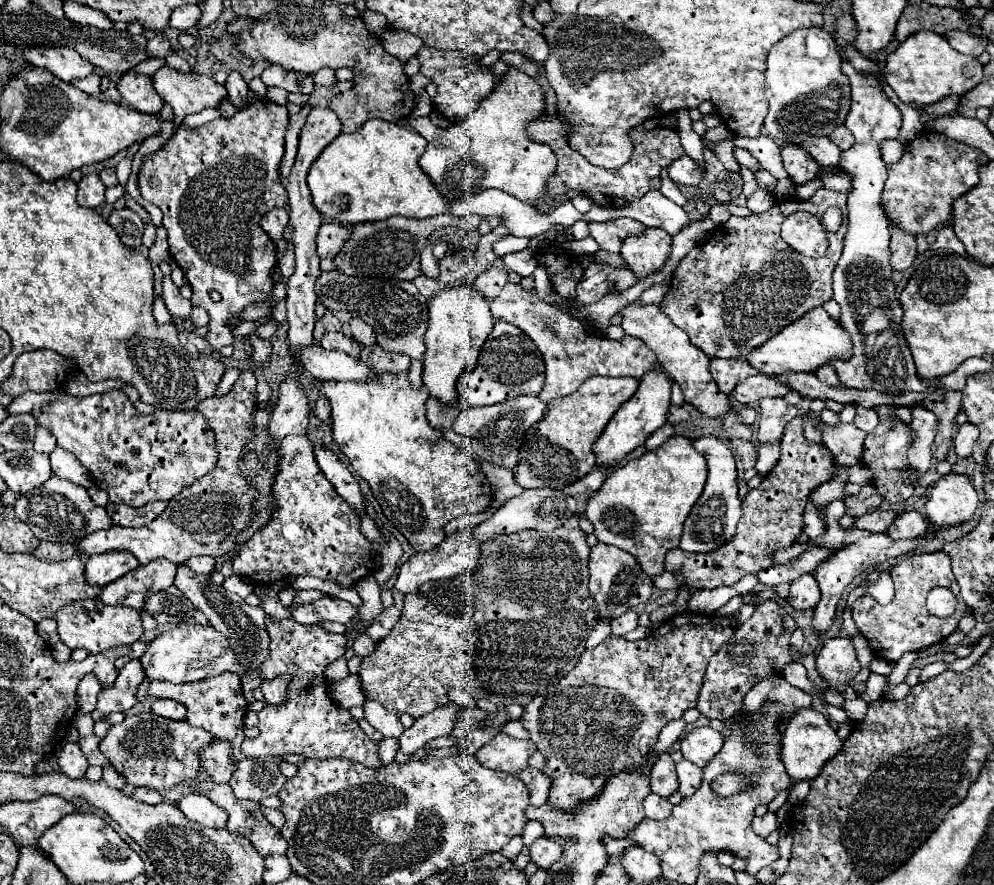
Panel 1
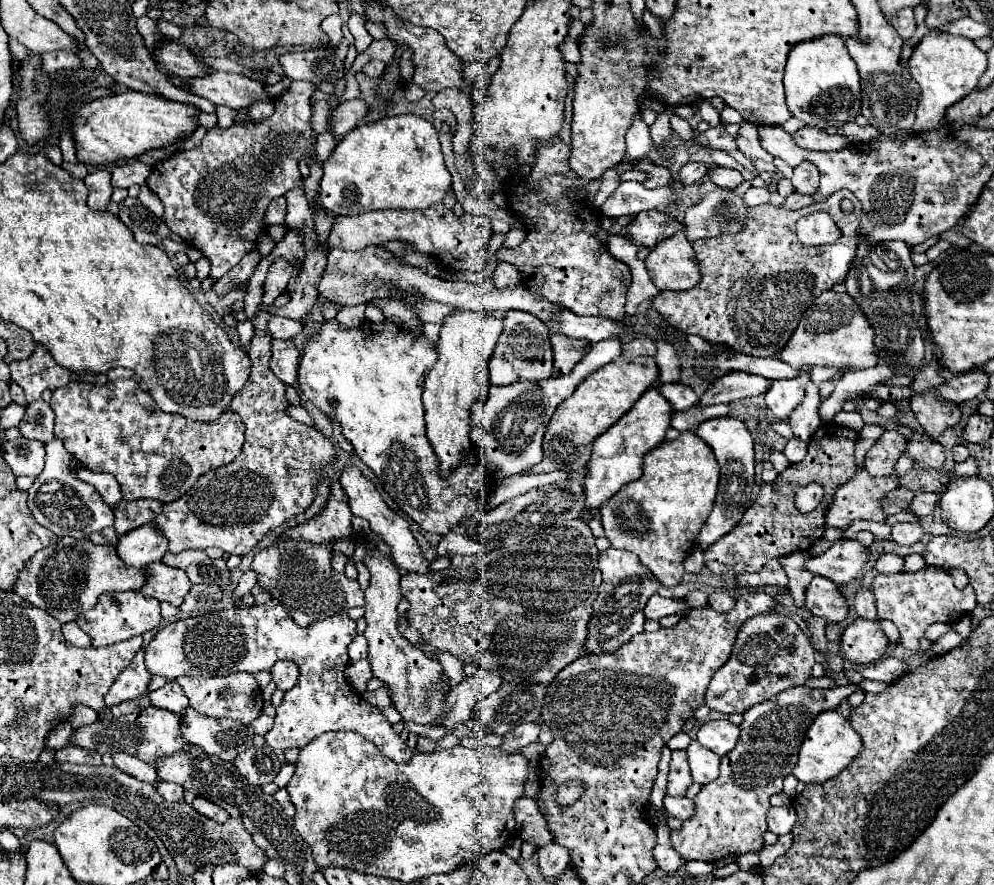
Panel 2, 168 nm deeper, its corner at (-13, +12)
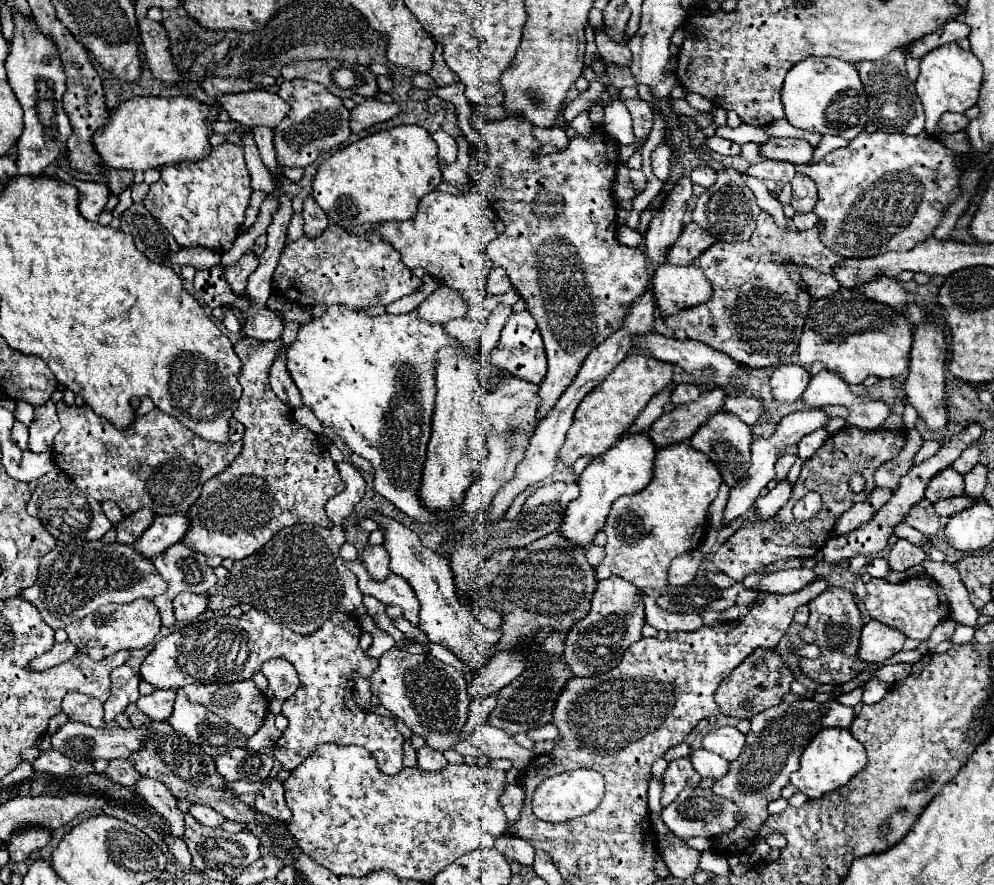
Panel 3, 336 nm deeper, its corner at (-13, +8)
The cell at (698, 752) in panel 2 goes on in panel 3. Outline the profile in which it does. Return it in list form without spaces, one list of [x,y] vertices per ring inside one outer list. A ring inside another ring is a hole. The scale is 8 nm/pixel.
[[[697,749],[691,753],[691,763],[693,763],[693,769],[705,779],[721,779],[727,771],[729,771],[729,761],[721,759],[719,755],[715,753],[709,753],[705,749]]]

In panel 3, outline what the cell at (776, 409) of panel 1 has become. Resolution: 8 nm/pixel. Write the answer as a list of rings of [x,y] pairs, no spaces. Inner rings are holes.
[[[781,365],[771,375],[771,393],[779,405],[795,403],[809,385],[807,369],[799,365]]]

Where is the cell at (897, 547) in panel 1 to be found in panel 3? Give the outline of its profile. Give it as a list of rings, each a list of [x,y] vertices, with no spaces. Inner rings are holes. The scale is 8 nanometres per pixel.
[[[805,567],[783,569],[783,571],[763,575],[755,589],[763,589],[767,593],[791,593],[791,591],[797,591],[797,589],[805,587],[813,579],[815,581],[821,579],[817,569],[805,569]]]

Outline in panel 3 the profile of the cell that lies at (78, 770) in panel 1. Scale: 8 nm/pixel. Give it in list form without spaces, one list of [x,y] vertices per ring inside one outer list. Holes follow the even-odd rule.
[[[55,749],[43,751],[35,761],[33,761],[35,771],[49,771],[53,775],[85,775],[91,773],[91,763],[79,763]]]

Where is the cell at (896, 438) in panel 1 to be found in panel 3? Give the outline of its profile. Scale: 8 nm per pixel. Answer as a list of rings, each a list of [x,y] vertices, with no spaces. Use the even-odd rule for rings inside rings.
[[[951,467],[941,469],[929,481],[929,487],[925,491],[925,497],[931,503],[935,503],[939,499],[947,499],[947,497],[957,497],[957,495],[963,495],[963,477],[957,471],[953,471]]]

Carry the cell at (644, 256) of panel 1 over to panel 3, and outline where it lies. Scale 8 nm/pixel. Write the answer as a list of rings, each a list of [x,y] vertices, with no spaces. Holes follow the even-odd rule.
[[[661,263],[651,279],[651,287],[657,299],[657,305],[663,313],[677,313],[685,307],[701,305],[709,299],[711,295],[711,283],[705,279],[703,271],[697,265],[671,265],[671,263]]]

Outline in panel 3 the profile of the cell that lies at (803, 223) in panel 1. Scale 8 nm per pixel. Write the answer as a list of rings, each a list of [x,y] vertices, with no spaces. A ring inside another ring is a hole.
[[[859,133],[847,147],[835,149],[819,163],[795,165],[799,173],[809,175],[817,183],[819,199],[813,213],[825,221],[821,243],[841,257],[873,257],[887,251],[909,251],[917,243],[929,239],[941,223],[947,207],[961,195],[961,169],[955,165],[955,153],[929,133],[917,137],[897,133]]]

